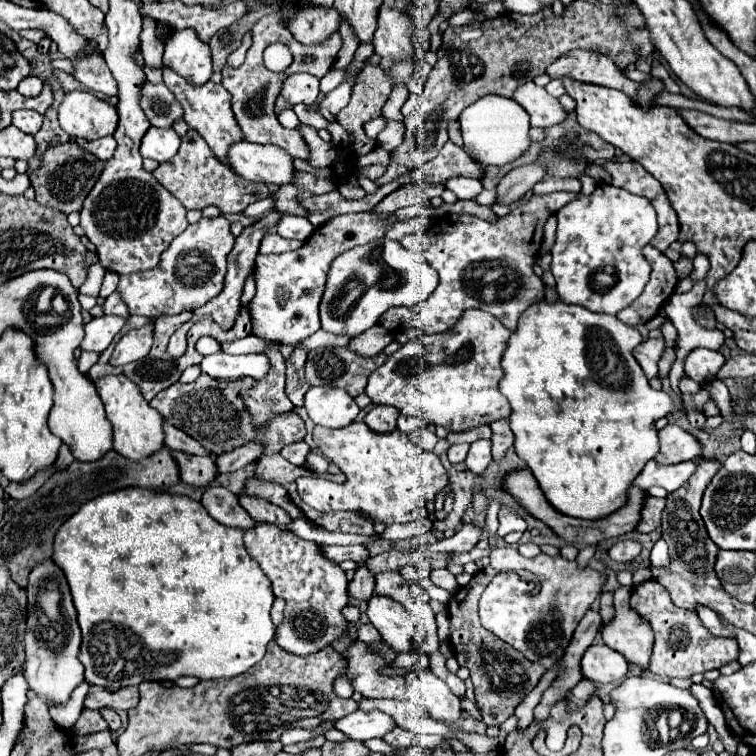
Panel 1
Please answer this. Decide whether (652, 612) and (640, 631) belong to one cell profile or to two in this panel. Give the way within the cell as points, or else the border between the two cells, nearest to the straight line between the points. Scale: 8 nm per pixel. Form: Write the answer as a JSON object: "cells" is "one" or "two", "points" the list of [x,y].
{"cells":"two","points":[[632,588],[632,594],[630,595],[631,608],[637,611],[644,618],[644,621],[649,622],[654,632],[654,646],[648,669]]}

